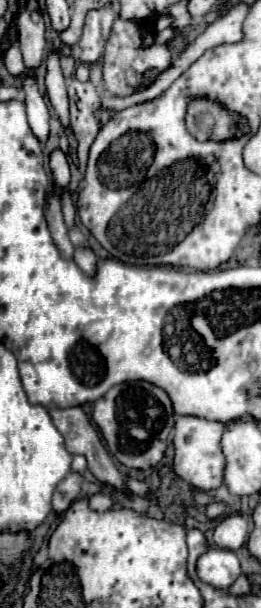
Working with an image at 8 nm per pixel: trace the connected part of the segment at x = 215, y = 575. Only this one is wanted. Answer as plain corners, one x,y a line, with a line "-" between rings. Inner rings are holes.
208,547
208,551
196,561
196,573
204,583
216,589
228,589
240,577
242,571
234,551

